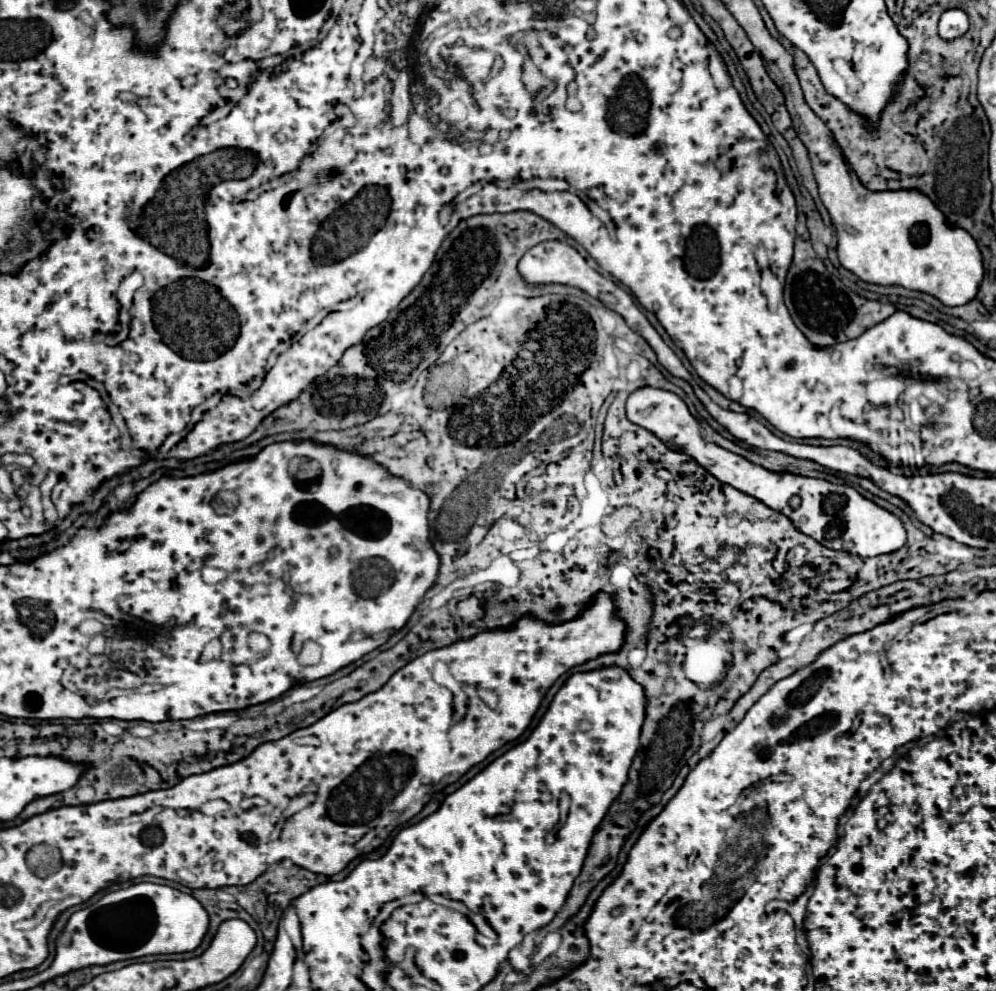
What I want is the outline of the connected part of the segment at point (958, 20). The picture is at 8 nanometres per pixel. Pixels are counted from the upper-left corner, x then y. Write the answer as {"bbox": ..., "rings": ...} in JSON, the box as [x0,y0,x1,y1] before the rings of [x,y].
{"bbox":[938,9,970,41],"rings":[[[948,9],[944,15],[940,17],[938,23],[938,35],[944,41],[952,41],[962,37],[968,31],[970,23],[968,23],[968,15],[962,9]]]}

